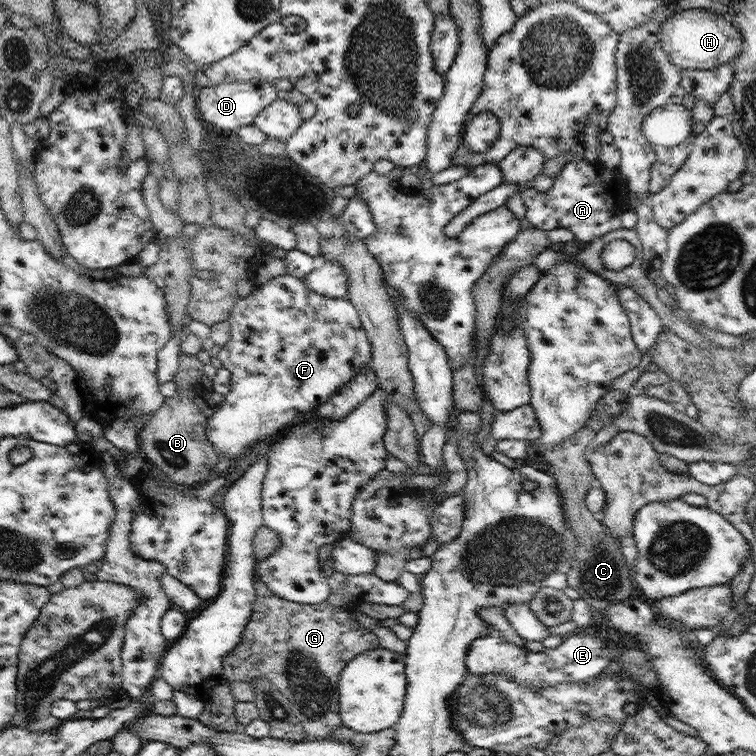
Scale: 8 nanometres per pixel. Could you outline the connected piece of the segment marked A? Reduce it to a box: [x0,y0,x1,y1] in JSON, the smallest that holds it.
[521,158,628,242]

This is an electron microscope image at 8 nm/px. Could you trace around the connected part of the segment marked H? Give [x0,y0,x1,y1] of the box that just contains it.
[662,8,744,70]

